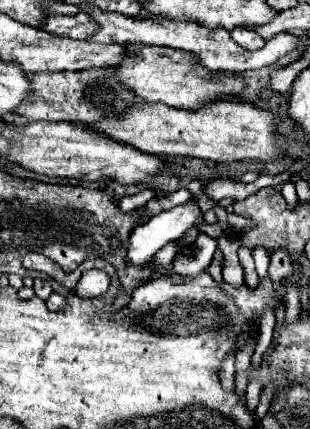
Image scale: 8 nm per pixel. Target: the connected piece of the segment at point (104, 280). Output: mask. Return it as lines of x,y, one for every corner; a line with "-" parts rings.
88,270
80,278
76,294
82,298
98,298
106,292
106,288
108,288
108,274
102,270

